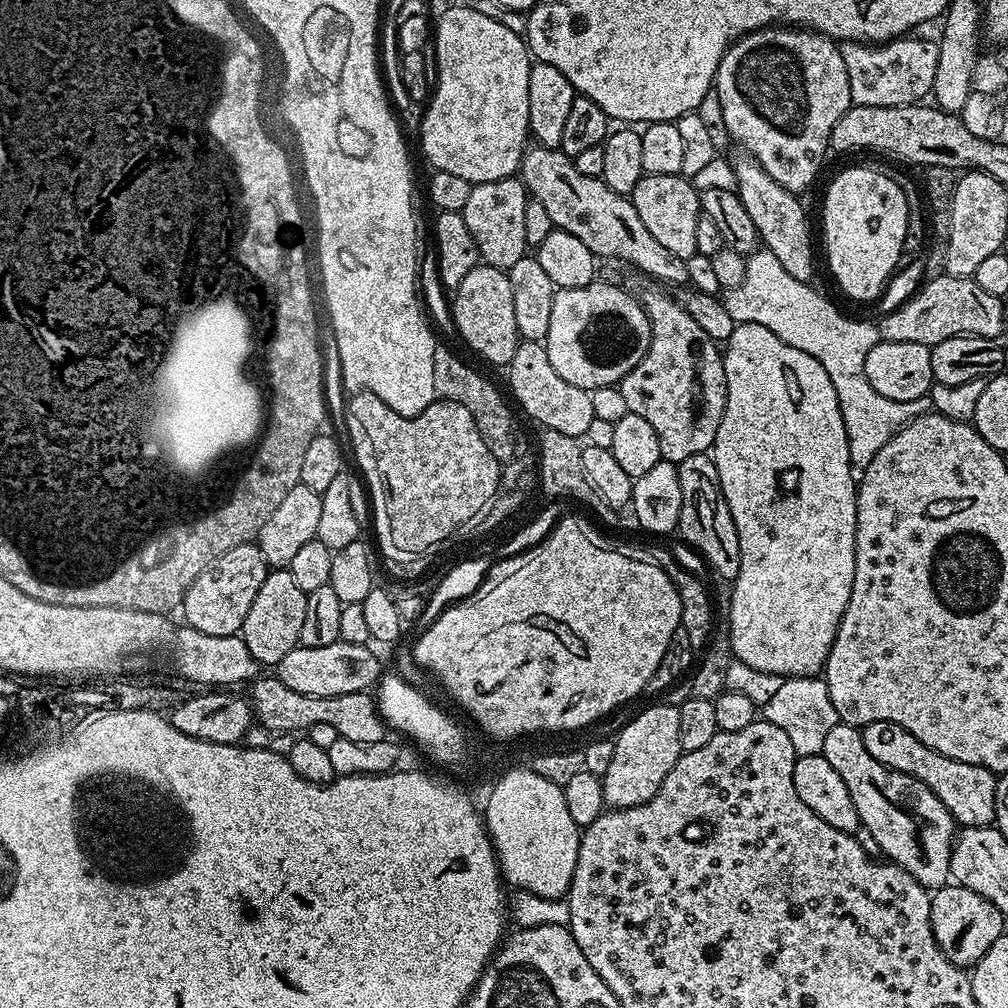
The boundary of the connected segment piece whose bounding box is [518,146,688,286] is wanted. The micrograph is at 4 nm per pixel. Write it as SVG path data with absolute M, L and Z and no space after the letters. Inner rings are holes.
M529 147L520 163L518 176L524 181L529 197L542 202L546 214L550 214L553 229L574 234L574 238L582 238L586 250L590 250L597 258L609 256L612 260L625 260L626 263L641 268L652 279L649 281L659 282L664 286L688 284L688 261L678 258L678 254L673 254L668 247L662 246L662 242L658 242L658 238L654 238L654 234L646 230L646 225L642 223L642 218L638 218L638 210L634 210L631 199L610 190L610 186L606 186L599 176L580 173L575 159L561 152L559 148Z

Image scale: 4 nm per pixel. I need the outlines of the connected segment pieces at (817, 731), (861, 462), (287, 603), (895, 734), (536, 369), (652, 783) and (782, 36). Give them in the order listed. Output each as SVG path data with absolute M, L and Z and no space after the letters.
M816 676L785 679L770 701L762 706L762 716L772 725L785 730L799 757L821 755L826 734L840 722L834 704L830 701L827 681Z
M761 247L748 256L746 278L742 278L738 286L727 289L722 299L730 318L742 324L766 326L766 330L778 334L778 338L794 346L794 350L802 350L822 362L838 394L838 406L842 410L842 422L846 424L846 438L850 446L850 462L853 469L863 470L874 454L878 454L878 450L882 450L882 446L886 446L886 442L898 434L898 430L902 430L914 418L933 411L932 401L925 398L898 402L882 398L882 394L870 386L864 369L869 347L882 339L879 327L875 323L867 324L864 320L851 320L843 316L812 286L786 274L782 262L778 262L768 248Z
M286 570L269 571L266 582L258 590L250 610L246 614L246 622L242 622L239 636L246 642L246 650L254 654L254 658L262 666L275 666L290 654L300 643L302 622L306 615L306 598L308 593L301 590L298 582Z
M870 722L863 725L862 731L870 758L930 786L960 828L987 828L995 821L997 773L986 766L970 766L970 762L946 758L946 754L938 754L938 750L922 746L910 730L902 730L902 726L894 722Z
M521 340L520 345L514 350L514 358L507 364L508 384L512 387L512 392L516 395L516 400L520 403L520 408L532 420L537 420L540 428L558 430L561 434L583 437L583 432L588 432L594 425L596 415L592 405L592 393L582 390L578 386L570 386L566 378L561 378L558 370L554 370L554 365L550 363L550 354L544 349L543 343L539 340Z
M656 703L653 708L638 713L614 736L614 758L610 758L610 766L606 766L606 774L602 777L602 794L609 809L633 808L650 802L682 755L678 742L678 708Z
M773 26L747 32L726 50L716 71L714 100L720 103L724 128L741 144L743 151L756 159L758 166L787 190L797 194L816 180L832 139L832 127L853 107L850 81L840 53L840 44L821 32L795 26Z

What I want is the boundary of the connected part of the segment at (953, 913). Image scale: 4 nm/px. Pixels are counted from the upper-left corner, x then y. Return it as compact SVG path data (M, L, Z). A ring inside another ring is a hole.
M949 882L943 888L935 889L931 897L930 926L942 954L946 954L950 962L961 966L975 966L982 954L986 954L986 950L990 950L990 946L994 946L994 942L1005 935L1006 918L998 910L998 906L994 906L994 902L986 902L982 894L974 894L974 890Z

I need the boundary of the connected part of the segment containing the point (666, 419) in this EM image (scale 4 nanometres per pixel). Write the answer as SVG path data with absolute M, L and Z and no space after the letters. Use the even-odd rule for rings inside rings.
M660 286L648 287L652 288L646 289L642 294L639 293L638 299L650 318L652 341L642 362L638 362L638 366L634 366L630 374L621 378L618 387L628 411L638 414L638 418L646 418L646 422L654 426L654 434L658 434L661 457L678 466L686 458L694 458L694 454L707 453L716 440L718 426L722 422L726 406L724 357L717 341L711 340L706 330L702 330L702 326L698 326L698 322L690 318L683 303L668 293L671 291Z

